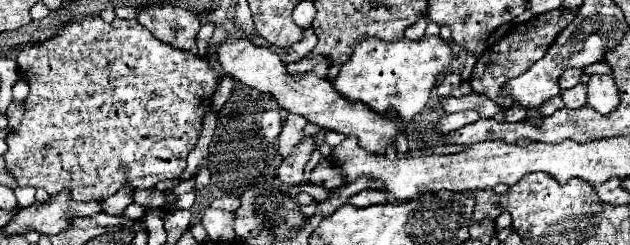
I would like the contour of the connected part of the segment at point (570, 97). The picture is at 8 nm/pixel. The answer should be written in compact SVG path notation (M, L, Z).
M580 83L578 87L572 87L568 91L562 91L562 99L566 107L582 107L586 105L586 85Z

